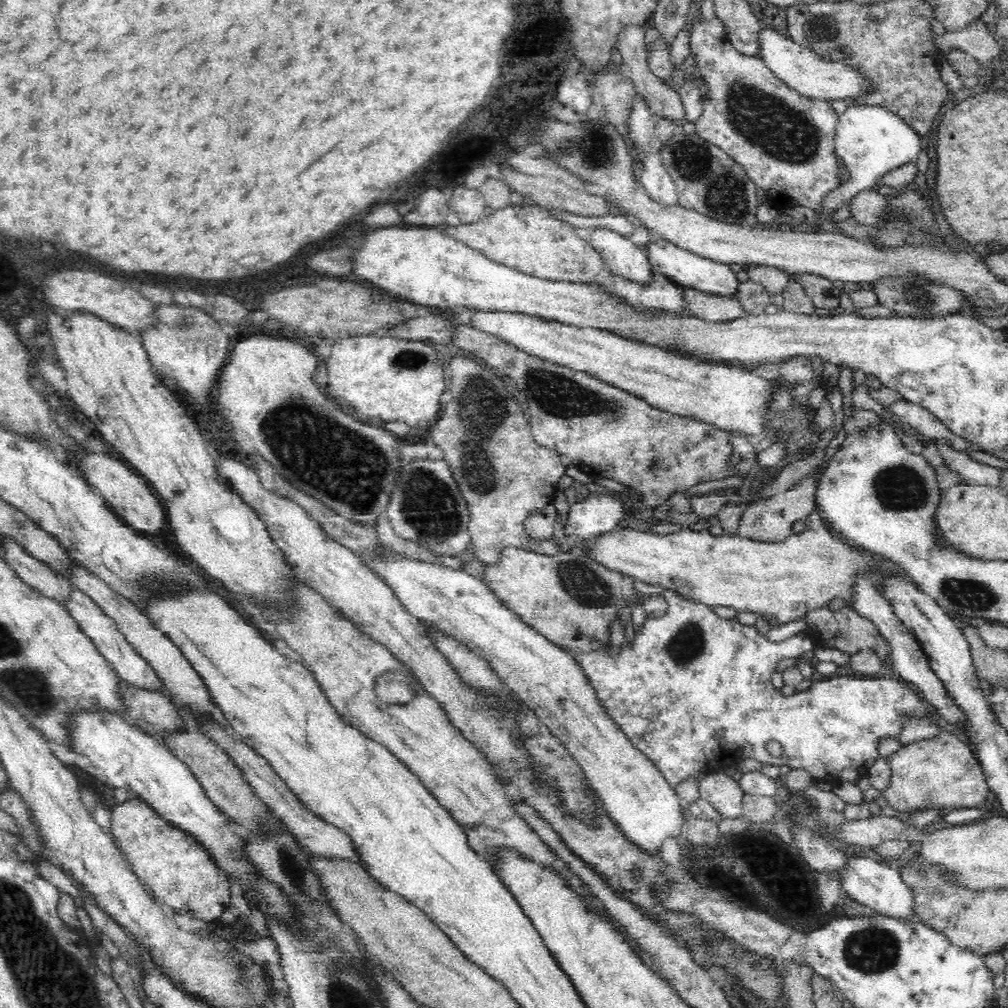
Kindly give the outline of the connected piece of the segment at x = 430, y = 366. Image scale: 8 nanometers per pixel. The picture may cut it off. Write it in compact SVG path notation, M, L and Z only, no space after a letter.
M374 335L357 336L357 337L345 337L344 339L337 339L331 350L331 355L326 359L327 374L329 380L329 387L336 390L336 396L344 398L348 404L352 404L356 408L356 412L364 414L368 418L382 418L386 422L378 422L379 424L386 424L387 422L398 421L409 424L410 426L420 426L426 424L431 420L438 418L443 406L441 404L441 396L444 394L446 387L446 380L444 380L444 366L438 364L438 353L433 343L425 341L413 341L406 339L397 339L394 337L384 337Z

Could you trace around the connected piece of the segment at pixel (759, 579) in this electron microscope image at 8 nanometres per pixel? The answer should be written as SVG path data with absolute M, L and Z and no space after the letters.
M814 508L814 514L808 514L805 521L806 529L797 535L791 534L782 542L760 542L724 534L712 536L707 529L693 531L682 528L674 534L665 535L634 529L614 529L584 543L589 546L590 557L609 570L616 570L650 585L658 585L708 607L730 607L738 614L754 612L759 617L776 619L783 625L805 619L811 612L828 607L835 599L842 599L846 601L847 607L853 607L860 577L871 577L880 569L876 553L860 550L860 547L853 547L832 536L818 515L818 509Z

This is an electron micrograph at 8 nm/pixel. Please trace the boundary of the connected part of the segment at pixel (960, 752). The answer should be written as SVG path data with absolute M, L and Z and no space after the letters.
M938 727L936 736L904 744L886 759L891 770L890 784L879 792L893 809L909 812L926 806L942 809L982 808L987 800L988 785L972 749L947 729Z

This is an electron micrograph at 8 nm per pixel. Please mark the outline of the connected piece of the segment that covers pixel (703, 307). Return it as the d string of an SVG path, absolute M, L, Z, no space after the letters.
M684 288L687 309L696 318L712 322L733 321L744 316L741 302L735 296L712 294L693 288Z

